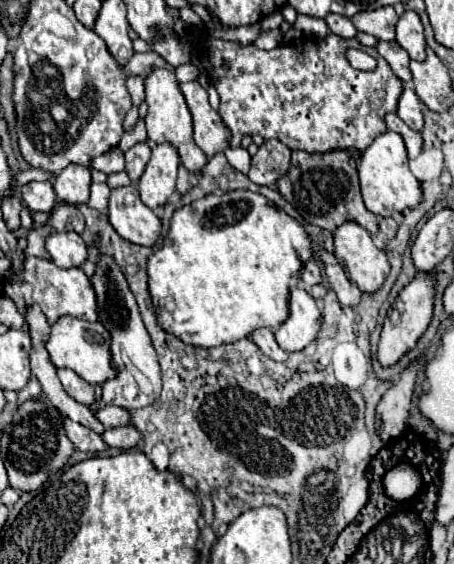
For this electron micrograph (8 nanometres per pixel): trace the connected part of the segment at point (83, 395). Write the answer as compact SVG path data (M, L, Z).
M59 368L59 370L57 370L57 376L61 378L61 384L65 386L65 392L67 392L73 400L77 400L77 402L81 402L81 404L85 404L85 406L93 404L95 394L93 394L91 386L89 386L83 378L79 378L73 370Z

